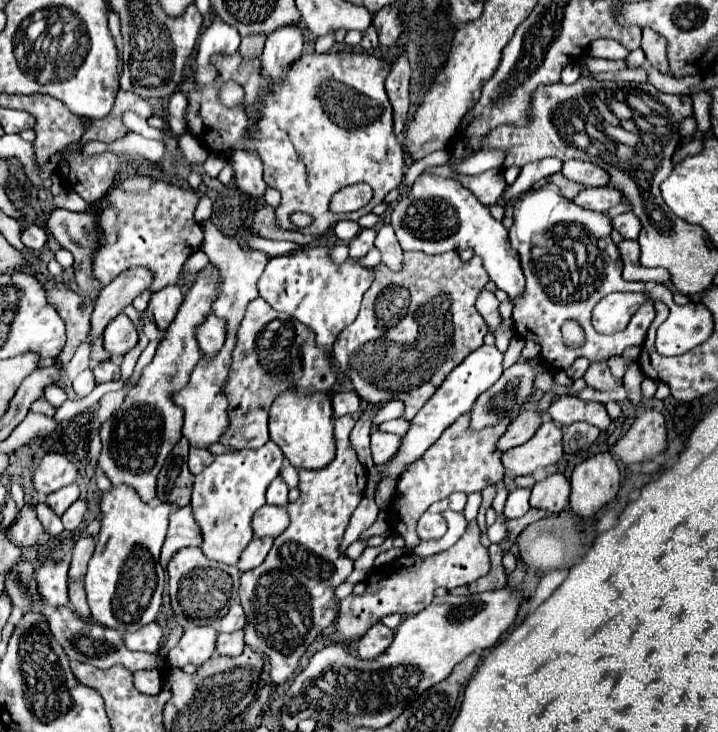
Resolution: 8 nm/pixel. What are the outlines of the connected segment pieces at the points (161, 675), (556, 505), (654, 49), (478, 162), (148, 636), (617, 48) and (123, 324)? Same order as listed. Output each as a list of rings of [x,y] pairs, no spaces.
[[[151,668],[151,670],[139,670],[133,674],[133,682],[135,688],[147,696],[159,694],[161,692],[161,684],[165,680],[165,672],[161,668]]]
[[[555,472],[533,486],[531,506],[547,512],[561,512],[569,506],[569,494],[571,494],[569,480],[563,474]]]
[[[643,28],[641,48],[645,50],[645,56],[651,62],[651,66],[657,68],[659,72],[667,74],[667,70],[669,70],[669,64],[667,64],[667,40],[661,34],[655,34],[655,30]]]
[[[481,150],[477,154],[473,154],[471,158],[463,160],[461,164],[455,166],[455,170],[459,174],[481,174],[485,170],[491,168],[503,168],[503,160],[505,160],[505,150]]]
[[[151,622],[137,632],[123,632],[123,642],[129,650],[139,650],[139,652],[156,653],[162,646],[162,639],[165,636],[163,626]]]
[[[599,38],[593,40],[589,46],[589,54],[595,58],[611,58],[611,60],[621,60],[627,58],[629,50],[625,46],[621,46],[617,40],[611,38]]]
[[[119,314],[103,332],[103,346],[111,356],[123,356],[135,344],[137,344],[135,324],[125,314]]]

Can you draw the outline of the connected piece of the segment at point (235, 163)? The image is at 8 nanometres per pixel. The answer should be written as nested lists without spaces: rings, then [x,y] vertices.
[[[233,150],[227,156],[227,162],[235,170],[237,188],[243,192],[243,196],[261,198],[267,184],[263,180],[263,162],[255,152],[249,150]]]

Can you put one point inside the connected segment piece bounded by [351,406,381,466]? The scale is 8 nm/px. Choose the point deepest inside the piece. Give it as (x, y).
(360, 436)

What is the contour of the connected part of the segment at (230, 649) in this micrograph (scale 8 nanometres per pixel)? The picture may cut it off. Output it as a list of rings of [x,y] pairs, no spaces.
[[[235,630],[231,634],[219,634],[217,638],[217,652],[221,656],[237,656],[243,652],[243,630]]]

